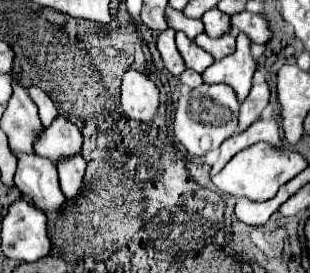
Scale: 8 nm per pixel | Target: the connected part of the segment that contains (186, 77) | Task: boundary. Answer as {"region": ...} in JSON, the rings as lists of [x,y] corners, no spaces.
{"region":[[[187,69],[179,79],[181,79],[183,85],[187,85],[187,87],[191,87],[191,89],[193,89],[193,87],[199,87],[199,85],[203,83],[201,75],[199,75],[197,71],[193,71],[193,69]]]}

